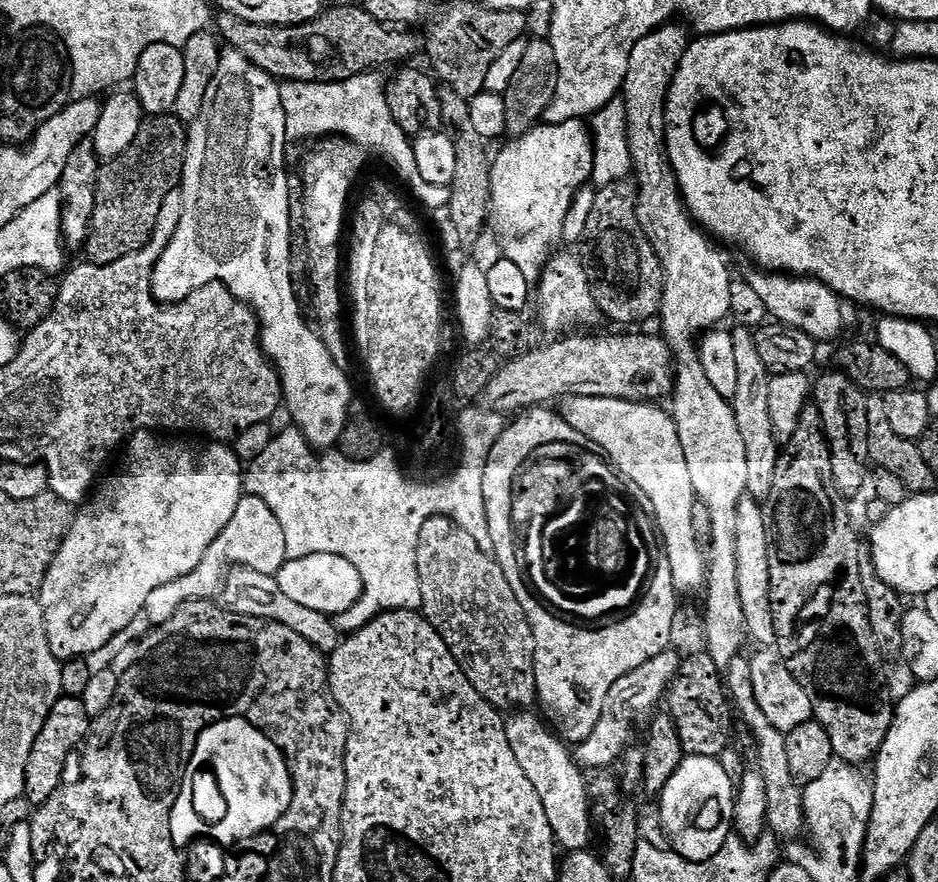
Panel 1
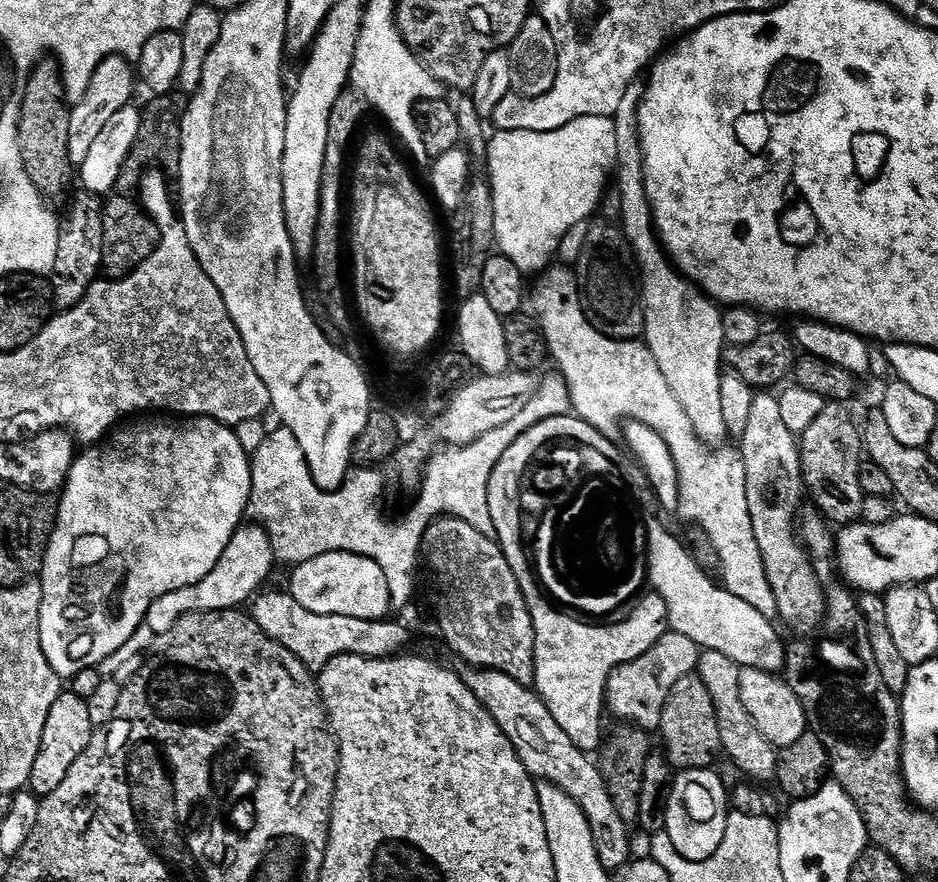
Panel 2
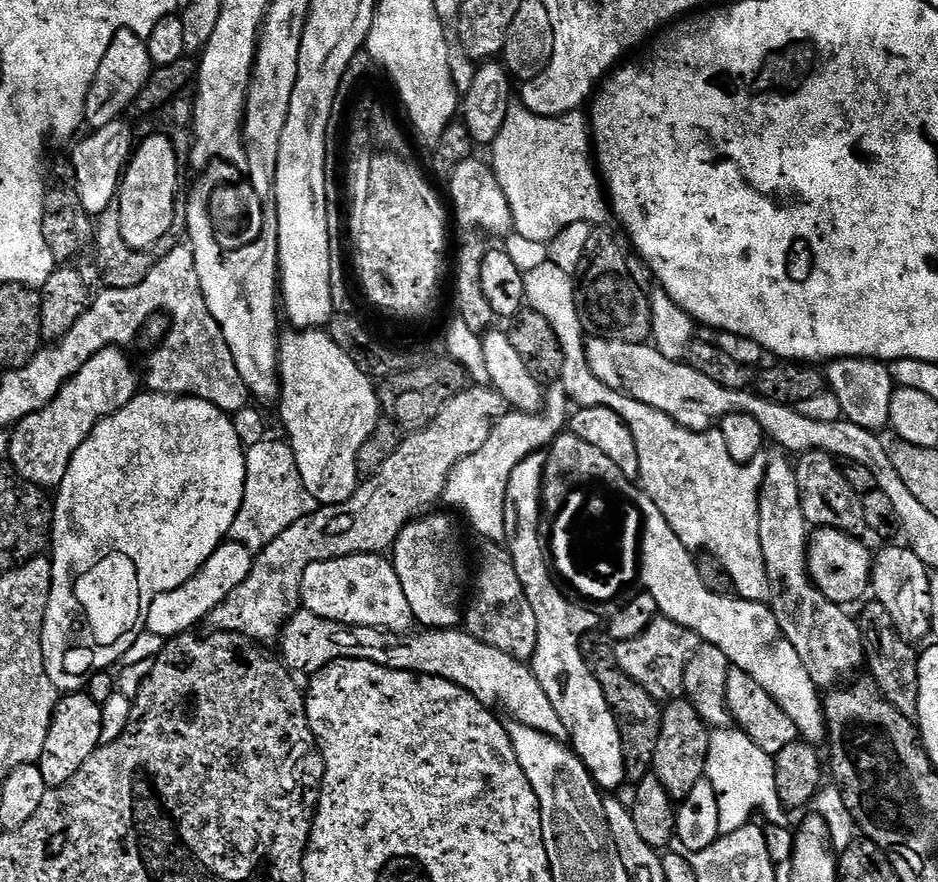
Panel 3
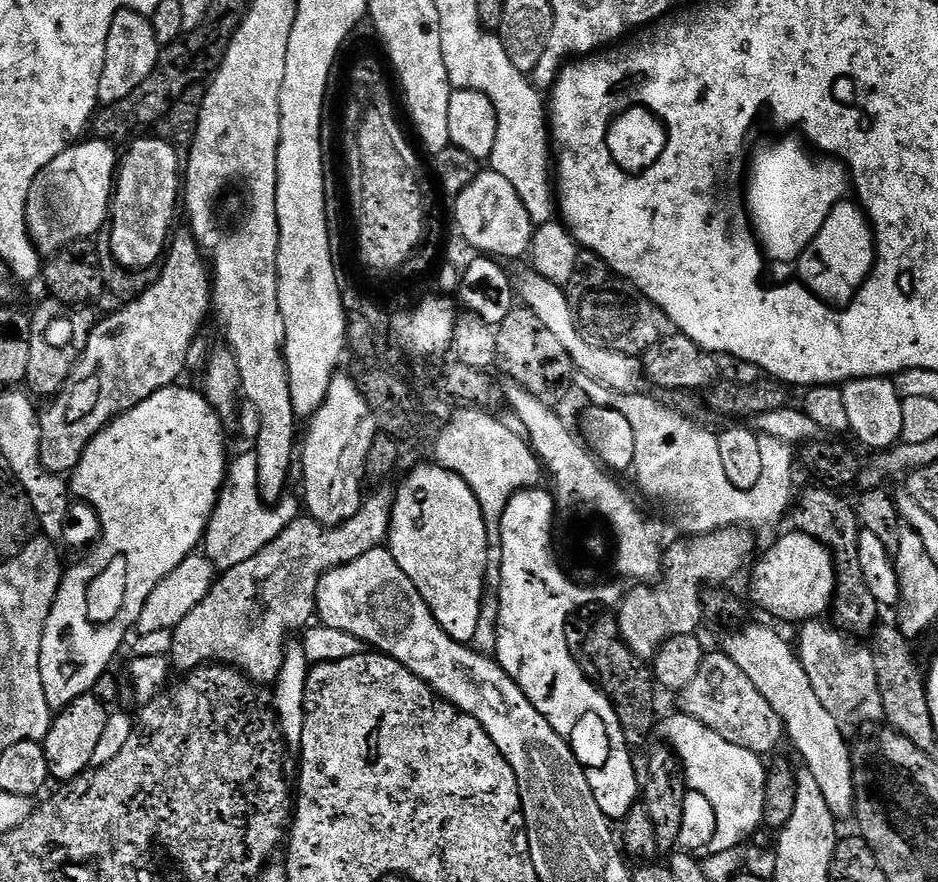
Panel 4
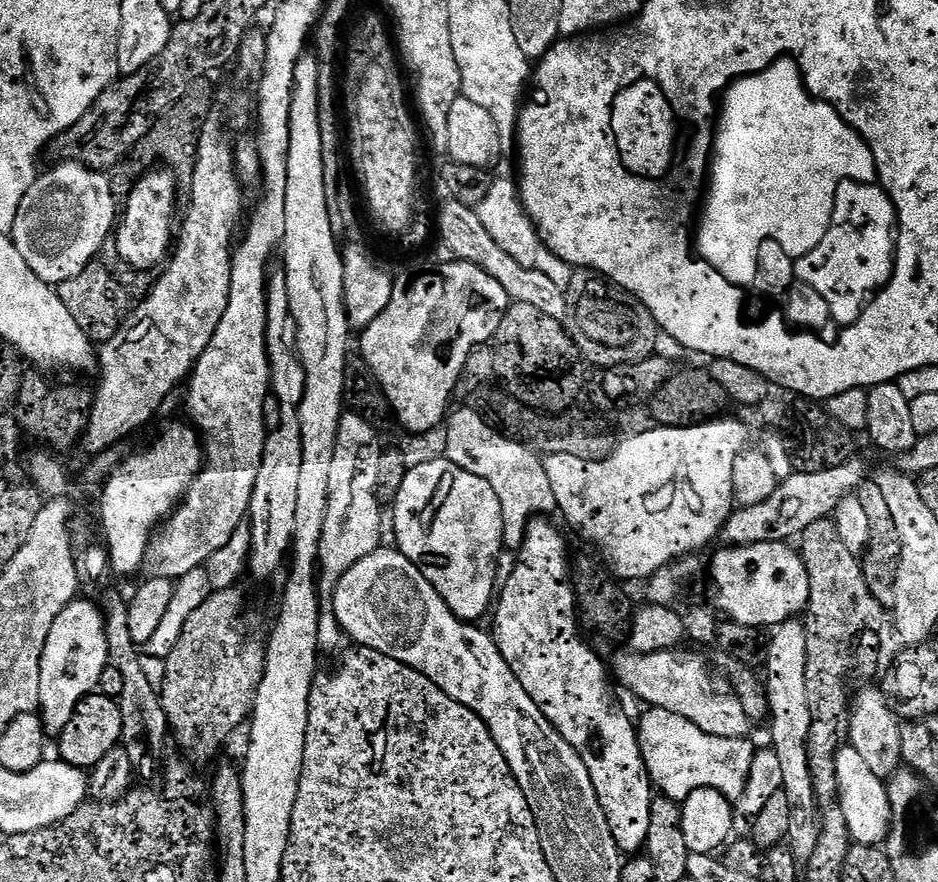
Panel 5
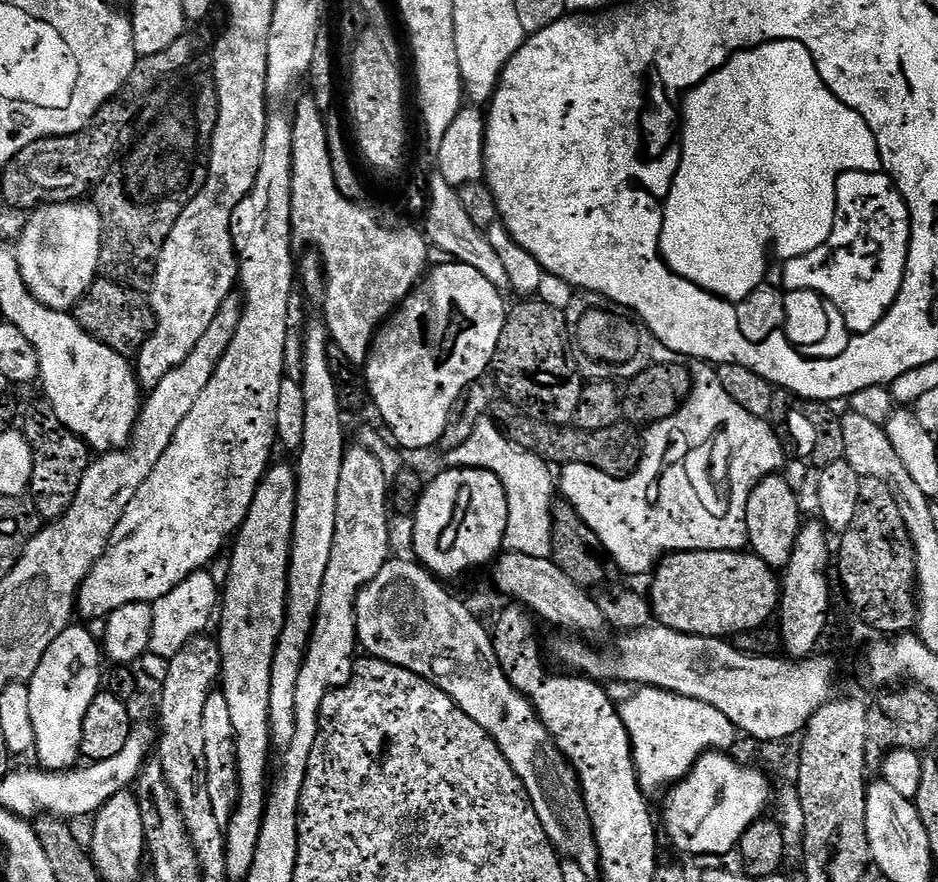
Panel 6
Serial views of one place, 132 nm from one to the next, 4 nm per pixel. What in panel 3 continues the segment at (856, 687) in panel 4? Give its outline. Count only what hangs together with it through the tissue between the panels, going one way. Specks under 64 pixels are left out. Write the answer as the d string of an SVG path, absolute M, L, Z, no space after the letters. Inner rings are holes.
M780 455L780 456L776 456L776 457L773 458L773 460L769 459L767 461L767 464L766 464L766 467L765 467L765 470L764 470L764 481L762 482L762 484L760 486L760 497L758 498L758 538L760 539L760 545L762 546L762 558L764 559L764 566L766 568L766 578L768 579L768 594L767 594L767 597L766 597L766 603L767 603L768 607L771 608L772 613L774 614L774 618L776 619L776 621L778 622L778 626L782 630L782 634L790 642L790 646L794 646L794 650L798 650L800 653L802 653L802 666L806 666L806 674L810 674L810 678L813 680L813 682L815 682L817 689L828 690L828 689L831 689L833 686L839 685L841 683L841 681L843 681L843 680L840 680L840 679L842 679L843 676L850 675L851 672L854 671L855 668L859 666L859 664L860 664L860 667L861 667L861 665L863 665L865 663L866 657L865 657L865 654L864 654L864 639L861 638L859 634L854 635L854 633L857 631L857 628L858 628L857 621L855 619L853 619L853 617L852 617L852 620L851 620L851 618L848 617L846 613L844 613L844 612L847 612L847 611L845 611L845 609L843 607L841 607L841 605L835 604L834 602L830 602L830 598L826 598L826 594L822 594L821 592L819 592L816 589L815 584L812 583L812 577L808 575L808 542L809 542L809 539L810 539L810 525L809 525L808 520L802 514L802 508L800 506L800 491L798 490L798 481L796 481L796 470L795 470L793 461L791 459L785 458L783 455ZM820 632L828 632L828 640L832 644L838 643L839 640L848 640L848 639L851 638L851 636L853 636L853 640L850 641L849 644L844 644L844 645L840 645L840 644L836 644L836 645L820 644Z

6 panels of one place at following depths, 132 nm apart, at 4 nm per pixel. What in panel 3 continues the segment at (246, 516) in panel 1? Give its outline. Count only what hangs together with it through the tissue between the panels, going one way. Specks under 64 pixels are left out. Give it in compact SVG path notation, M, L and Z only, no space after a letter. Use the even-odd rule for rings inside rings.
M235 542L219 544L214 554L210 554L208 561L185 584L178 586L178 590L170 590L154 598L146 613L147 632L155 636L171 638L193 631L199 620L207 621L208 615L228 597L230 590L246 582L252 569L253 559L254 553L246 546Z

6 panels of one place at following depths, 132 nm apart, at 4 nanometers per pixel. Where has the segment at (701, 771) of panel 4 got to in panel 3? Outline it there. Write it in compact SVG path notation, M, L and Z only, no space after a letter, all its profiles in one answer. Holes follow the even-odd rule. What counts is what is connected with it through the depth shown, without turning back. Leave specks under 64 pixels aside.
M713 729L709 733L707 754L704 759L704 778L713 790L718 804L719 835L741 829L753 819L752 814L760 809L766 816L767 823L782 828L789 825L789 813L782 808L781 800L777 797L777 786L773 780L774 764L773 757L766 755L761 747L754 746L753 740L742 731Z

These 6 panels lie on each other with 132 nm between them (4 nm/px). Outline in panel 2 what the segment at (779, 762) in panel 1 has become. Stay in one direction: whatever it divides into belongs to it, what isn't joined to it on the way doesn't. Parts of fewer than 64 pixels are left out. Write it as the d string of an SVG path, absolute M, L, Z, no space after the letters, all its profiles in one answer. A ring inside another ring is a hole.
M701 651L698 674L702 682L706 682L706 690L710 690L710 698L714 698L714 710L718 714L718 730L722 734L722 752L729 756L742 771L748 772L747 777L754 782L758 780L776 779L776 757L778 749L768 739L758 726L754 726L754 718L746 711L742 703L740 682L740 665L734 663L721 652Z

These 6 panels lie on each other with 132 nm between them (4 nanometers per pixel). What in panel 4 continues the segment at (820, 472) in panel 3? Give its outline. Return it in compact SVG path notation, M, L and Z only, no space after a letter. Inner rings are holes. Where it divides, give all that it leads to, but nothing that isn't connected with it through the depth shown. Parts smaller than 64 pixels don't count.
M816 486L820 488L808 488L804 493L799 493L791 513L795 531L806 534L828 547L832 554L832 561L836 567L836 593L832 595L831 615L836 615L836 620L845 633L865 632L871 633L877 627L881 605L877 603L870 589L866 586L866 580L862 576L861 563L858 560L858 538L862 531L862 525L856 517L855 507L843 500L839 491L828 486Z

